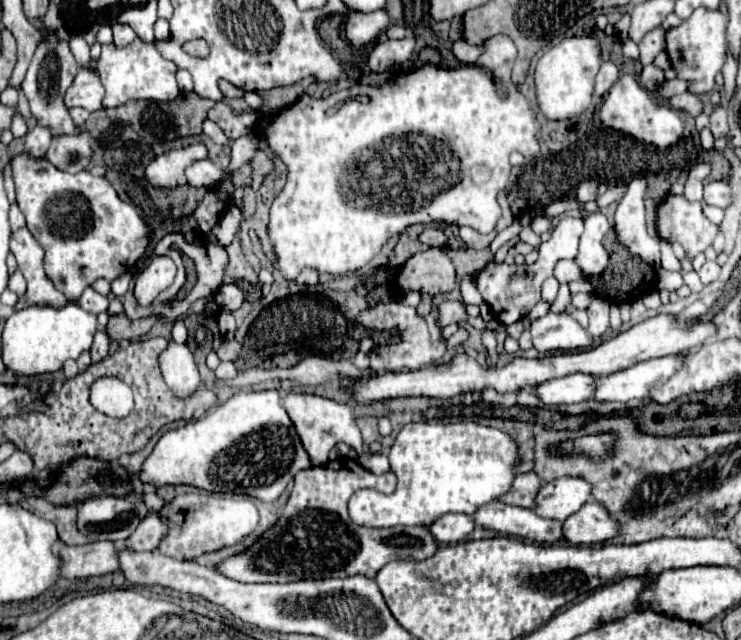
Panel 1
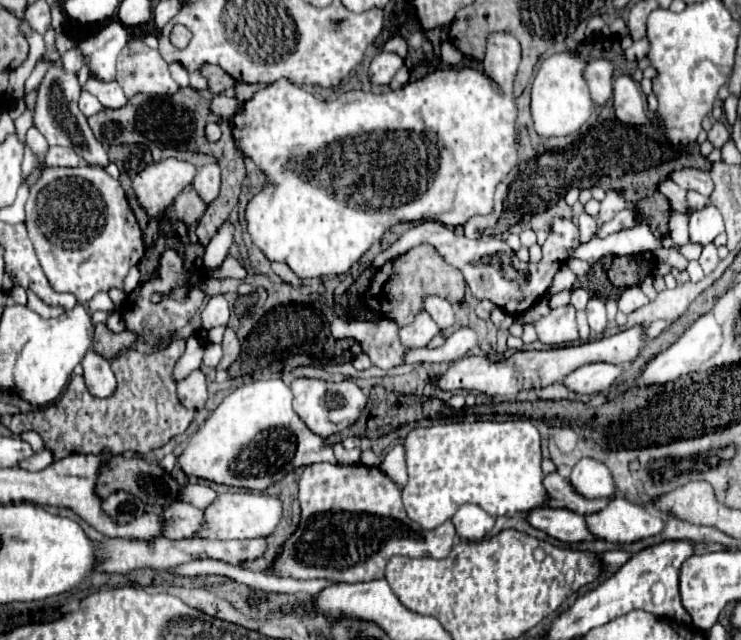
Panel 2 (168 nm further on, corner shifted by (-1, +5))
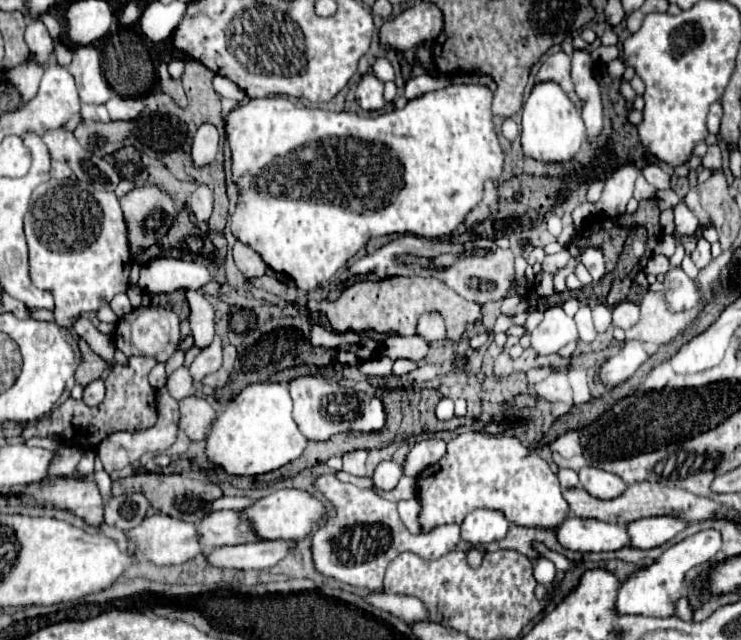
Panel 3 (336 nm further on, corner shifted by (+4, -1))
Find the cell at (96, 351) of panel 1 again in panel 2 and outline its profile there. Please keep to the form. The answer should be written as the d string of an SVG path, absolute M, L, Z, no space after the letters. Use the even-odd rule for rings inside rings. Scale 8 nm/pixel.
M90 347L84 361L82 361L82 367L84 367L86 387L94 397L104 399L104 397L114 395L114 389L118 383L116 383L112 369L110 369L108 359L104 359L100 353L94 353L94 349Z

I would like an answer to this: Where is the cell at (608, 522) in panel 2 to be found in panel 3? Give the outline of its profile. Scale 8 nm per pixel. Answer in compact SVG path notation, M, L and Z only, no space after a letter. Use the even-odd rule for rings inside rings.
M647 517L633 521L627 531L631 537L631 545L637 549L653 549L667 541L671 541L677 533L681 533L689 523L677 517Z

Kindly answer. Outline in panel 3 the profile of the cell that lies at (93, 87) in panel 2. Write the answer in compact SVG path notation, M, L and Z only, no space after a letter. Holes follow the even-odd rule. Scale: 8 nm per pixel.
M117 93L105 103L109 115L113 121L133 121L141 117L143 111L143 101L141 99L125 99L119 97Z

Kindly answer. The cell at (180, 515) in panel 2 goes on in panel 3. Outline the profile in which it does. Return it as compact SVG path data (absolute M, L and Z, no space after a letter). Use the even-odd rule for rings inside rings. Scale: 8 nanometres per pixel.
M213 511L201 523L197 523L201 541L205 547L225 547L225 545L241 545L263 541L253 531L249 519L245 519L241 511Z

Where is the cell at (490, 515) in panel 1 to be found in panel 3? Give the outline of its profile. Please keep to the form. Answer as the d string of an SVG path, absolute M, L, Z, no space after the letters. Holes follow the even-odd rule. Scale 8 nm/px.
M567 517L557 527L557 539L571 551L617 551L629 545L627 525L605 523L599 519Z

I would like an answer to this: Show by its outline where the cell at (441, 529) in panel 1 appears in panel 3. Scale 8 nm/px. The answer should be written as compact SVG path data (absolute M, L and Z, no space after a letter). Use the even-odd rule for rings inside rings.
M475 509L469 513L461 525L461 539L469 541L471 545L491 543L503 539L509 531L511 523L505 519L501 511L493 509Z

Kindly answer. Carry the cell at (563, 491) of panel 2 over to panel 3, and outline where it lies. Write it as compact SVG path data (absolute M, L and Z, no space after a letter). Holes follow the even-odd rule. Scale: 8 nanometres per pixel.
M643 481L643 483L633 483L627 487L627 491L617 497L617 499L611 499L611 501L603 501L603 499L597 499L593 495L589 495L585 489L577 487L577 489L567 489L563 491L569 507L571 507L571 515L575 517L581 517L581 519L599 519L599 521L607 521L607 523L633 523L637 519L643 519L643 517L655 517L655 515L671 515L671 517L679 517L679 519L685 519L685 521L703 521L703 519L709 519L715 515L715 509L719 507L715 501L707 499L707 497L699 497L699 495L693 495L685 489L677 489L677 487L665 487L661 483L649 483L649 481Z

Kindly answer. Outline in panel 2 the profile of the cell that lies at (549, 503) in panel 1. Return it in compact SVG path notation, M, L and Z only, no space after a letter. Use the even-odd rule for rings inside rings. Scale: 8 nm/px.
M580 459L570 477L570 485L582 493L582 497L610 497L614 493L614 483L608 467L596 459Z

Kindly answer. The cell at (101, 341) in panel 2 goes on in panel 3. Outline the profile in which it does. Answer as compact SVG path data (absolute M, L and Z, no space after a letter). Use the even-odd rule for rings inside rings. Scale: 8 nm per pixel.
M79 339L77 343L79 343L79 351L81 351L81 363L79 363L77 371L75 371L75 381L77 381L81 387L85 387L85 385L89 385L91 381L95 381L95 379L101 377L101 373L103 373L105 367L107 367L107 363L105 363L99 355L95 355L95 353L91 351L91 347L87 347L87 343L85 343L83 339Z

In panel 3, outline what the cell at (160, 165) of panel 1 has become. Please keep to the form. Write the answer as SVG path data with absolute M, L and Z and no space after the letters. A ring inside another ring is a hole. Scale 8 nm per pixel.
M143 185L143 187L135 187L133 191L129 191L121 199L121 209L123 209L127 231L129 231L129 249L131 249L133 259L137 259L137 253L159 243L159 239L169 231L175 219L173 199L155 185Z

